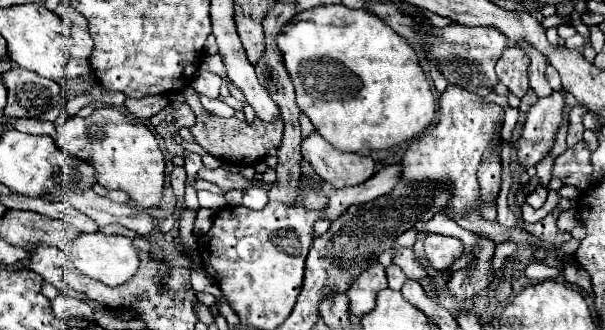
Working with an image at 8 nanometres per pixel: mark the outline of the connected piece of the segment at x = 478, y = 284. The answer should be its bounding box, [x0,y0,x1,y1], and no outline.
[446,240,494,300]

